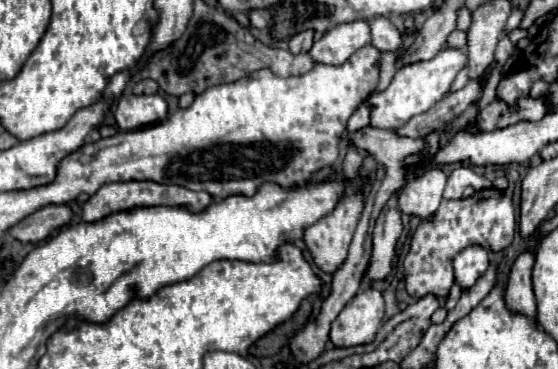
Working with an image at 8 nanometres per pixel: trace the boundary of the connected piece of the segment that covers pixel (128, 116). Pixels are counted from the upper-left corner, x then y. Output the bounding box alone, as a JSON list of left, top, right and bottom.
[116,92,168,130]

